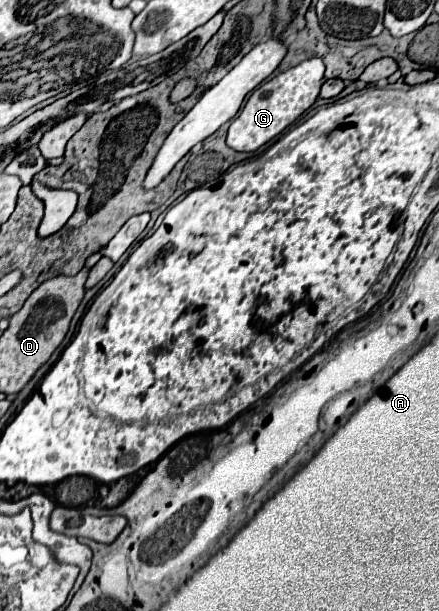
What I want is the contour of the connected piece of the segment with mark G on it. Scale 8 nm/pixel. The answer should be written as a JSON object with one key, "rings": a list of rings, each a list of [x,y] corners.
{"rings":[[[319,57],[307,59],[299,63],[297,67],[291,67],[277,77],[261,83],[251,97],[247,99],[245,107],[233,117],[227,133],[227,145],[235,151],[253,153],[271,139],[275,139],[279,133],[283,133],[289,125],[293,125],[317,99],[319,89],[323,85],[323,71],[325,65]]]}

